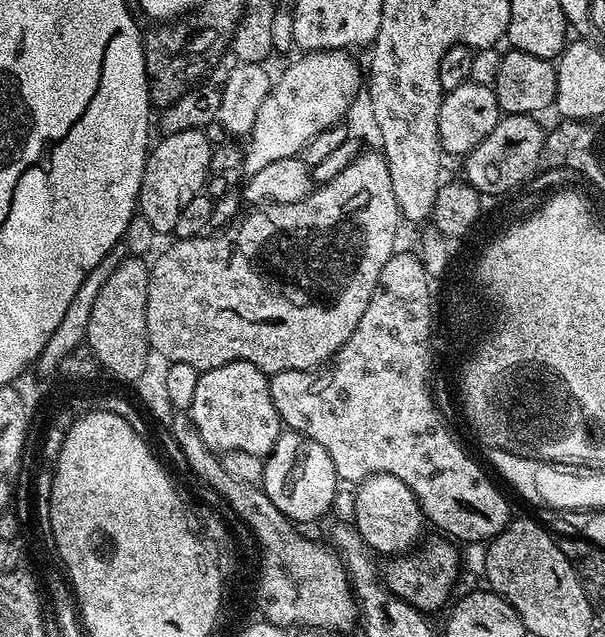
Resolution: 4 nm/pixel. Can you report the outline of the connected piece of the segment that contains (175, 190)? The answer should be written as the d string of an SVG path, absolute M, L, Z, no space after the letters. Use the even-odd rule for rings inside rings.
M202 130L164 135L162 139L152 146L150 154L147 156L145 173L143 174L141 189L139 190L139 205L137 211L138 214L145 217L145 221L149 221L149 225L153 225L156 236L170 236L177 225L177 217L181 217L181 209L185 209L185 205L189 205L189 201L193 201L193 197L197 197L204 190L209 178L213 143L207 140L203 135L205 134Z

